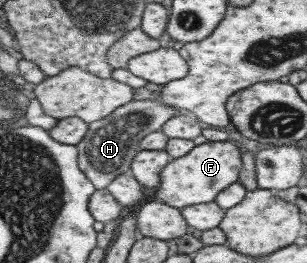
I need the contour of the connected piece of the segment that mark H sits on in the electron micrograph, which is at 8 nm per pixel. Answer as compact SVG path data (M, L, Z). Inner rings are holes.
M151 99L143 101L128 101L125 105L112 111L106 118L98 119L87 125L87 131L81 141L75 145L77 150L77 165L83 175L92 183L95 190L107 187L107 183L121 173L130 173L129 164L136 153L137 142L145 135L153 133L170 117L185 111L157 103Z

